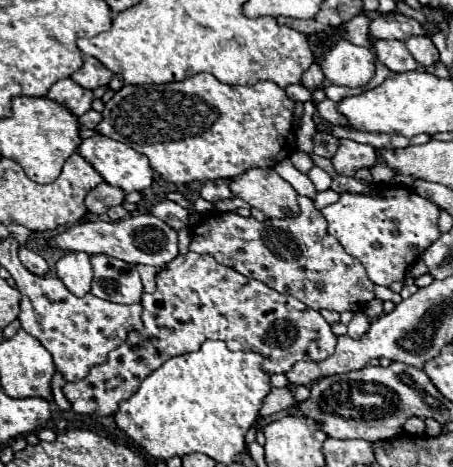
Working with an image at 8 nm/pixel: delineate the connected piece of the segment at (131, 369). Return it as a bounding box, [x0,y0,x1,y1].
[63,252,337,416]

